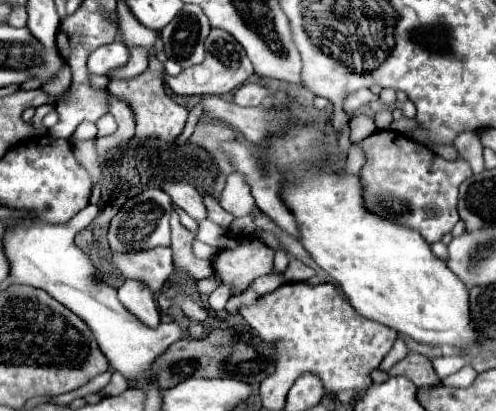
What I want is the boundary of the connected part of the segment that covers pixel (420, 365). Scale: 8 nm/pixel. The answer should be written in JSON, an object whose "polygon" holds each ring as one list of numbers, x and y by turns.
{"polygon":[[408,354,404,360,396,362,390,370,380,370,376,368,370,378,374,384,382,384,384,380,392,378,392,376,406,376,408,380,412,380,416,386,430,386,438,382,438,376,432,368,432,362,420,354]]}

